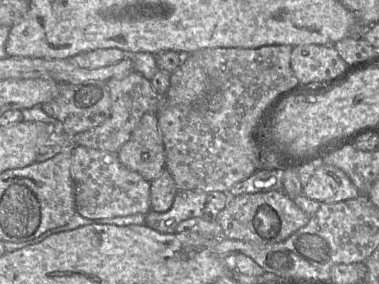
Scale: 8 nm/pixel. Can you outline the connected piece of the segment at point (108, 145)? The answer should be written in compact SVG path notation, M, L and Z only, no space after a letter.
M132 71L122 79L110 79L107 81L107 86L111 99L108 118L100 125L73 136L75 145L107 152L117 152L128 141L142 116L148 112L157 113L161 106L161 96L153 89L151 80L136 71Z

